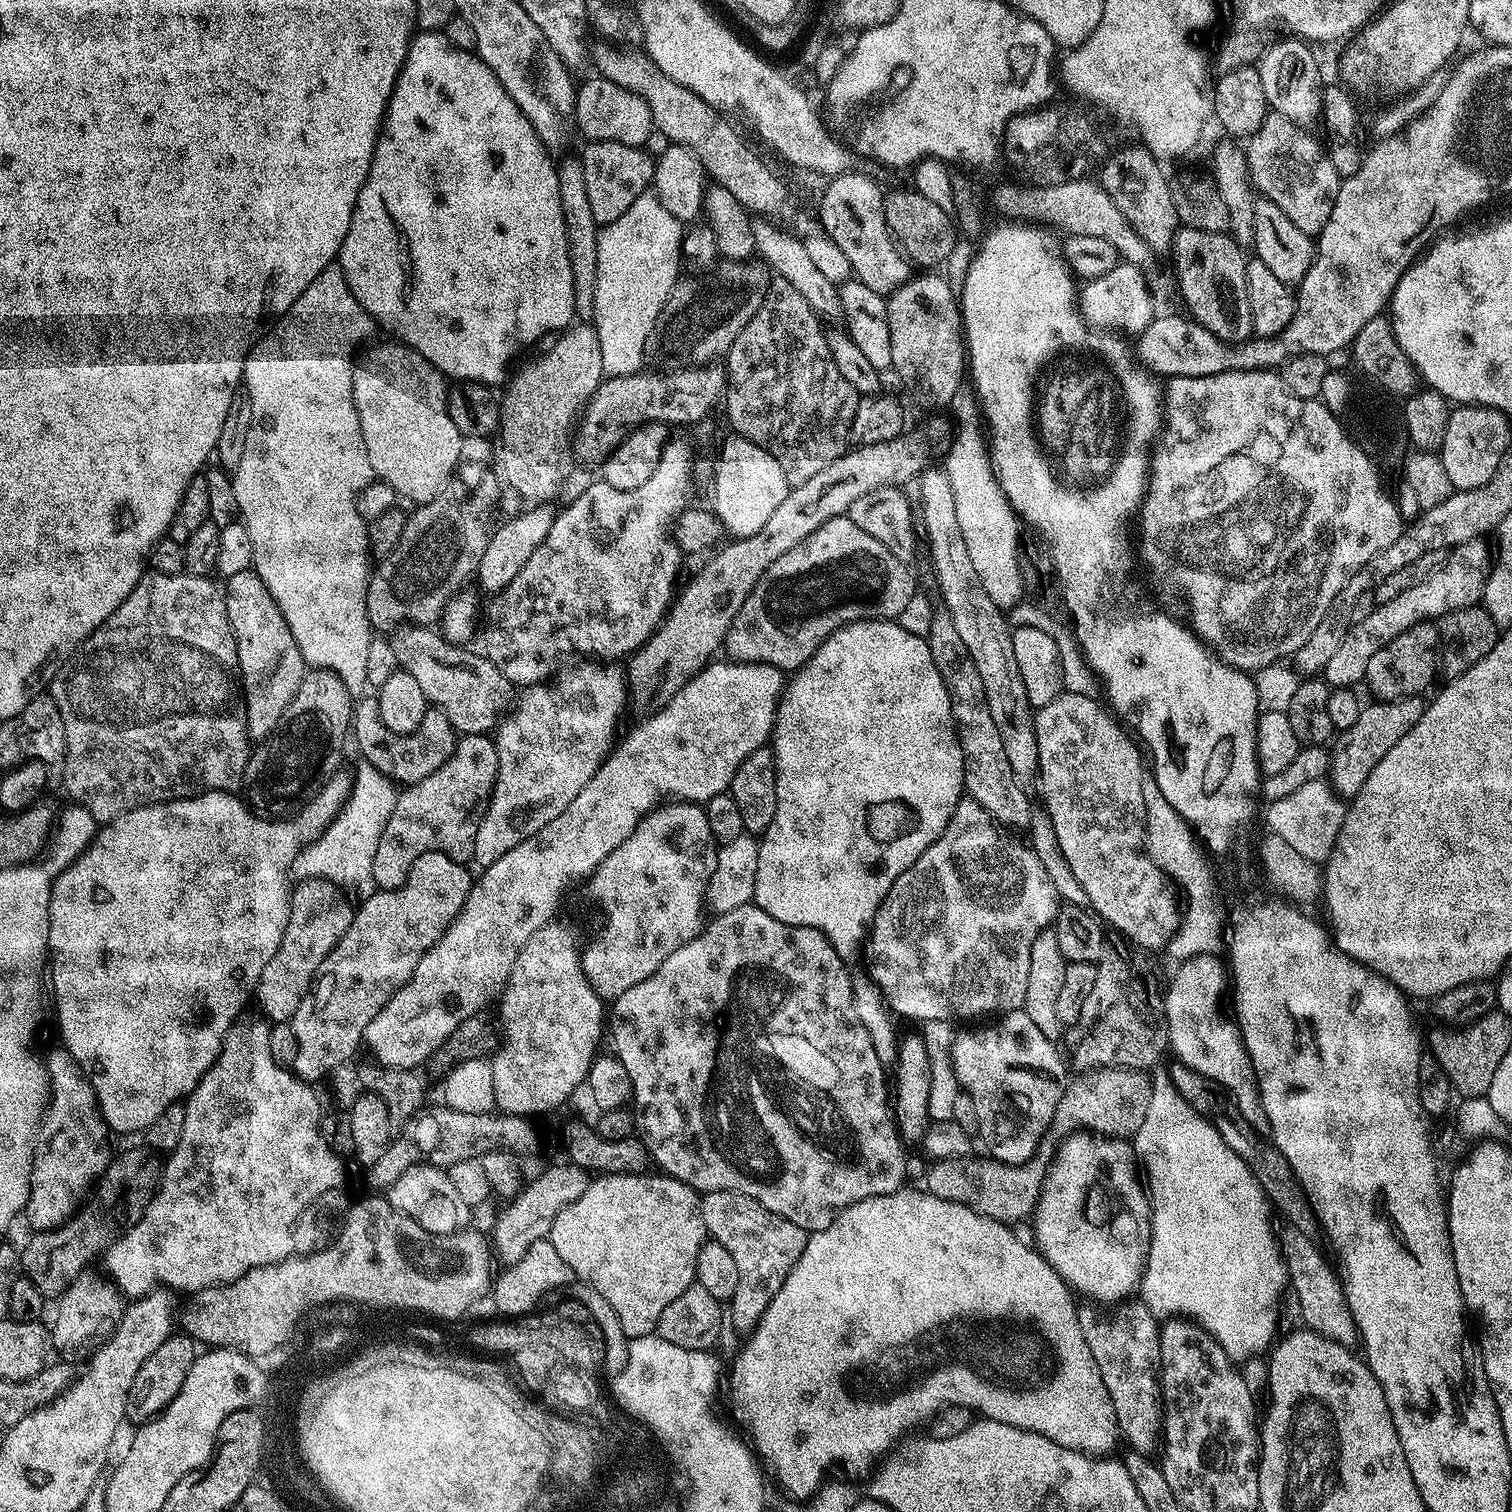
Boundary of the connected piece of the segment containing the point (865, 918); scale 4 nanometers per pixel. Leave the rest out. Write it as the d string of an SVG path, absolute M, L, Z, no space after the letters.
M859 620L853 624L847 624L845 628L840 628L834 634L830 634L830 638L828 638L826 642L820 644L819 650L812 655L804 665L797 668L791 679L787 681L784 694L780 698L780 709L776 712L776 726L772 730L770 747L774 754L774 758L776 759L778 810L774 810L774 822L770 822L768 829L759 837L758 878L756 879L756 898L754 903L762 910L766 910L766 914L778 918L778 922L786 922L787 924L793 924L794 926L817 928L819 932L822 932L824 937L836 947L837 952L849 954L848 952L855 948L856 943L858 943L859 940L861 943L861 941L867 937L872 919L876 917L876 911L879 910L881 902L886 898L890 886L894 886L898 874L902 874L914 862L918 862L920 855L944 833L946 826L950 822L952 815L958 806L958 802L966 792L964 787L964 755L962 754L960 739L956 733L956 719L952 716L950 694L946 690L946 682L942 682L942 674L938 674L938 666L934 666L934 658L930 658L930 646L928 645L927 639L918 634L910 634L910 630L902 630L900 623L895 620Z

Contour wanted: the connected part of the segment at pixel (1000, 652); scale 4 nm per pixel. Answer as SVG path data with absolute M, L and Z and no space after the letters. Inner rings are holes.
M943 470L937 472L921 471L918 479L915 481L916 496L914 492L914 500L918 505L918 524L922 529L922 540L928 543L928 560L932 563L932 572L936 575L936 584L940 587L940 596L944 599L943 607L950 614L950 618L954 622L954 630L958 630L958 634L962 638L962 642L966 645L966 650L970 650L970 658L974 658L974 666L978 669L978 675L982 677L982 687L986 690L986 702L990 706L990 715L994 717L994 723L998 726L998 734L1002 734L1002 746L1006 746L1006 756L1010 758L1010 768L1014 770L1017 780L1027 782L1028 779L1037 775L1036 767L1036 722L1034 719L1034 709L1030 698L1026 698L1026 686L1022 683L1022 674L1018 674L1018 662L1014 658L1014 642L1012 641L1012 628L1010 624L1004 621L1005 613L996 607L994 602L990 602L990 594L986 594L986 590L982 590L982 582L978 579L978 573L974 570L974 565L970 558L969 552L966 550L966 538L962 538L962 529L958 526L958 514L954 514L954 490L950 490L950 482L948 481L948 473Z

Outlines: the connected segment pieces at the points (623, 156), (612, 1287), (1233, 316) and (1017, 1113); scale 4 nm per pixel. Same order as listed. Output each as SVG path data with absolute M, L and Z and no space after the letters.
M593 140L585 143L584 156L579 157L582 174L586 174L586 195L590 197L590 210L594 210L594 222L601 226L618 222L639 196L649 191L654 180L654 160L643 147L622 146L622 142L606 142Z
M597 1175L589 1183L586 1194L554 1218L550 1233L554 1250L558 1250L566 1266L570 1266L573 1277L594 1286L594 1290L614 1306L614 1314L618 1314L618 1322L622 1322L622 1330L630 1338L653 1335L658 1318L662 1318L662 1310L694 1283L698 1250L702 1250L706 1239L700 1209L701 1193L672 1176L648 1175Z
M1177 227L1171 241L1172 260L1176 263L1176 276L1180 279L1180 292L1186 303L1192 307L1191 315L1197 324L1202 325L1210 334L1226 342L1241 344L1253 335L1250 318L1250 298L1246 298L1246 266L1248 260L1241 245L1232 239L1228 232L1211 232L1197 228Z
M1022 1010L1005 1012L992 1023L996 1022L977 1032L962 1033L952 1044L950 1059L961 1089L974 1102L974 1114L978 1114L978 1136L984 1139L988 1147L987 1155L1004 1164L1022 1165L1034 1155L1048 1129L1053 1127L1055 1108L1070 1084L1070 1068L1065 1057L1064 1060L1060 1057L1057 1045L1046 1038L1046 1034L1042 1034L1034 1022L1030 1022L1030 1014Z

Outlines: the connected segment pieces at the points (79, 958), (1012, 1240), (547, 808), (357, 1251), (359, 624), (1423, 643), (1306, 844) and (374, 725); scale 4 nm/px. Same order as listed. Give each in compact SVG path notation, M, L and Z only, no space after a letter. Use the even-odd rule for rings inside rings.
M331 790L319 792L295 818L264 820L256 815L239 795L230 792L202 792L185 800L170 800L167 804L151 804L138 810L130 810L109 824L103 825L92 839L91 846L80 855L52 884L50 898L50 988L56 991L56 1020L60 1023L62 1047L84 1071L84 1077L96 1095L96 1101L104 1115L104 1122L113 1133L143 1133L166 1110L166 1106L179 1104L198 1086L198 1082L218 1058L222 1042L233 1024L241 1019L240 1011L253 995L262 970L271 960L286 930L292 901L288 868L295 865L296 856L305 847L304 835L315 838L328 827L342 807L342 796Z
M920 1190L920 1192L908 1191L891 1192L890 1194L882 1194L881 1196L854 1202L848 1208L842 1208L840 1213L834 1218L834 1222L830 1222L830 1226L826 1226L826 1230L811 1233L806 1246L802 1250L802 1254L798 1258L798 1262L790 1270L790 1274L782 1282L778 1294L774 1294L774 1298L766 1306L766 1310L762 1315L760 1315L759 1322L757 1322L755 1328L752 1329L750 1335L745 1339L749 1340L741 1346L740 1353L737 1354L736 1361L732 1364L732 1373L729 1376L727 1373L726 1382L728 1378L728 1396L732 1399L732 1412L736 1415L737 1422L748 1431L749 1437L747 1436L747 1439L750 1441L755 1455L763 1461L766 1468L766 1463L768 1463L769 1470L776 1475L777 1482L792 1495L789 1497L793 1501L804 1502L821 1491L820 1483L827 1478L828 1471L831 1468L841 1468L848 1476L864 1476L872 1467L875 1469L889 1455L887 1444L890 1444L903 1428L908 1428L908 1425L915 1423L916 1420L924 1419L924 1416L928 1416L928 1412L936 1411L936 1408L939 1408L941 1404L947 1404L948 1400L951 1400L952 1403L967 1403L972 1408L973 1413L979 1414L985 1420L1006 1422L1010 1426L1018 1426L1022 1430L1037 1432L1046 1438L1050 1438L1050 1442L1058 1442L1058 1446L1069 1448L1075 1452L1086 1452L1089 1456L1099 1456L1101 1458L1107 1457L1111 1453L1108 1451L1115 1446L1116 1440L1118 1444L1118 1441L1121 1439L1120 1427L1114 1414L1114 1402L1110 1402L1110 1390L1106 1390L1106 1382L1102 1382L1102 1374L1098 1374L1098 1362L1094 1362L1094 1354L1090 1354L1090 1346L1086 1346L1086 1338L1082 1338L1082 1326L1078 1326L1078 1314L1076 1313L1078 1300L1072 1297L1074 1292L1068 1281L1063 1280L1052 1269L1052 1264L1049 1260L1037 1251L1035 1247L1018 1242L1013 1229L1009 1225L999 1224L997 1220L986 1218L982 1214L970 1210L964 1204L946 1202L942 1198L930 1195L927 1190Z
M572 672L569 676L562 676L555 682L531 685L521 700L519 697L515 711L507 715L495 729L498 778L486 814L478 826L472 851L472 860L480 863L480 866L498 862L498 858L502 858L506 850L514 850L518 842L526 842L530 834L538 834L538 830L542 830L546 822L558 818L558 814L562 814L562 810L566 810L566 806L574 802L578 790L582 790L582 786L590 782L613 745L612 731L616 728L620 711L626 708L625 673Z
M368 1195L372 1196L366 1197L365 1200L358 1201L357 1204L355 1201L355 1203L347 1209L346 1215L343 1217L343 1220L345 1219L344 1229L341 1230L340 1237L338 1237L336 1241L333 1239L331 1243L321 1248L320 1251L301 1254L299 1256L289 1256L288 1259L279 1260L276 1264L263 1264L257 1268L251 1268L249 1272L239 1276L235 1280L234 1286L230 1288L227 1288L225 1284L214 1284L211 1288L201 1288L200 1291L191 1293L191 1295L187 1297L188 1305L185 1306L184 1313L182 1313L181 1316L179 1313L178 1316L179 1327L180 1324L184 1327L181 1328L183 1335L192 1337L193 1340L204 1346L211 1346L212 1348L233 1348L236 1352L244 1352L253 1358L261 1358L260 1356L264 1358L271 1353L275 1353L293 1338L297 1330L292 1327L292 1324L296 1324L295 1320L297 1315L301 1313L303 1309L308 1308L308 1305L314 1304L316 1301L335 1296L351 1296L359 1300L372 1300L379 1304L407 1304L413 1307L427 1308L428 1313L437 1321L461 1319L461 1317L465 1315L468 1301L485 1295L490 1288L490 1276L488 1280L488 1256L490 1257L490 1254L485 1237L483 1240L478 1233L472 1232L473 1230L465 1230L450 1236L435 1236L426 1231L422 1226L418 1226L418 1222L414 1222L409 1216L394 1210L390 1206L390 1202L383 1195Z
M329 266L322 270L322 274L314 282L310 282L310 286L306 286L306 290L298 298L298 302L294 302L294 306L290 306L290 310L285 312L279 320L271 325L270 331L261 336L257 340L256 345L253 346L252 351L248 353L248 357L244 360L244 379L242 381L242 388L248 393L251 405L251 421L249 426L249 433L246 435L246 446L243 451L241 464L234 471L231 477L232 485L234 486L234 498L238 502L240 511L238 513L239 519L246 526L246 530L250 534L250 546L252 547L252 568L258 578L262 578L262 582L266 586L266 590L270 590L270 594L274 598L274 602L278 602L278 610L282 610L282 614L286 618L286 626L290 626L290 634L294 634L294 642L298 642L298 646L302 650L302 658L305 665L311 666L316 670L323 670L325 672L335 672L337 678L347 686L349 692L356 694L367 685L368 679L366 678L366 653L370 651L370 642L374 635L374 629L368 615L366 614L366 594L368 593L368 577L370 575L370 553L368 550L368 524L358 514L356 509L356 499L360 497L360 492L363 491L367 484L373 483L374 477L372 474L372 467L370 466L370 458L368 451L364 445L362 438L362 426L360 425L360 415L354 404L354 374L356 368L354 367L354 360L352 364L352 355L356 352L356 347L359 346L363 340L368 340L372 335L378 332L378 325L366 309L354 298L354 294L348 289L348 283L344 281L344 272L338 266Z
M1421 622L1410 626L1398 638L1386 642L1374 658L1370 658L1370 666L1366 666L1364 680L1373 692L1377 701L1401 700L1403 696L1419 696L1427 693L1432 679L1438 676L1438 665L1442 660L1442 645L1440 643L1440 630L1435 623Z
M1327 779L1306 782L1306 786L1294 790L1294 794L1286 794L1286 798L1273 800L1267 806L1270 832L1281 837L1304 858L1324 862L1336 852L1338 836L1348 814L1348 804Z
M361 695L355 701L350 736L354 744L356 740L356 748L361 752L359 755L362 759L370 762L370 766L374 766L383 776L400 786L416 784L422 778L434 774L434 770L438 770L438 766L442 766L442 762L446 762L446 758L454 754L458 733L451 724L441 722L441 724L430 725L429 723L428 736L420 736L421 734L403 736L384 725L376 696L368 695L370 696Z

